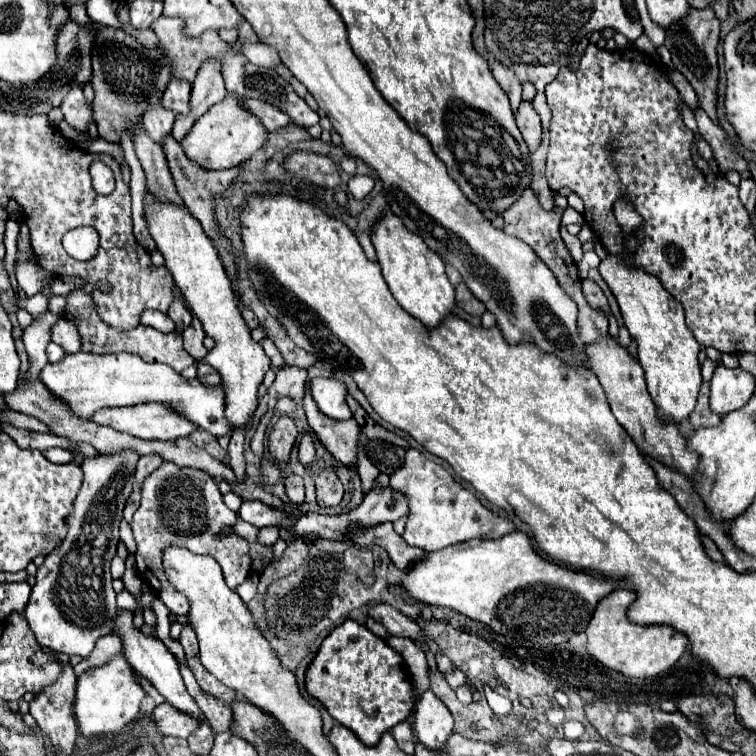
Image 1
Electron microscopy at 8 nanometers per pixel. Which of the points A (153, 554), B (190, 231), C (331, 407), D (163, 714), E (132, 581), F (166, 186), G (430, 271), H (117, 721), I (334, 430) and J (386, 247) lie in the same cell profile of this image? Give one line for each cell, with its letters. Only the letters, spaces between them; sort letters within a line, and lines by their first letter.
A
B
C
D
E
F
G J
H
I

